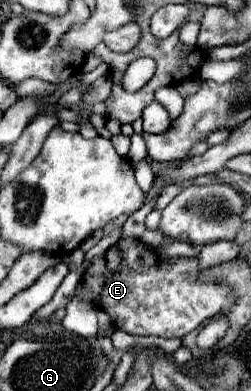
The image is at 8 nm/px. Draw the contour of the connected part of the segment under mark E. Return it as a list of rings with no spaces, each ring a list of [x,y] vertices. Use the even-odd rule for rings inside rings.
[[[122,236],[114,246],[110,246],[102,256],[94,256],[90,266],[84,272],[84,278],[80,282],[82,290],[82,302],[94,304],[100,310],[104,310],[112,322],[118,324],[120,330],[128,334],[144,334],[144,336],[162,336],[162,338],[182,338],[188,332],[202,326],[206,320],[216,318],[218,314],[224,314],[234,304],[234,288],[230,284],[222,282],[204,282],[200,280],[200,274],[204,268],[198,264],[196,258],[170,258],[162,254],[162,248],[170,244],[172,240],[164,240],[160,246],[152,248],[144,244],[138,238],[126,238]]]

